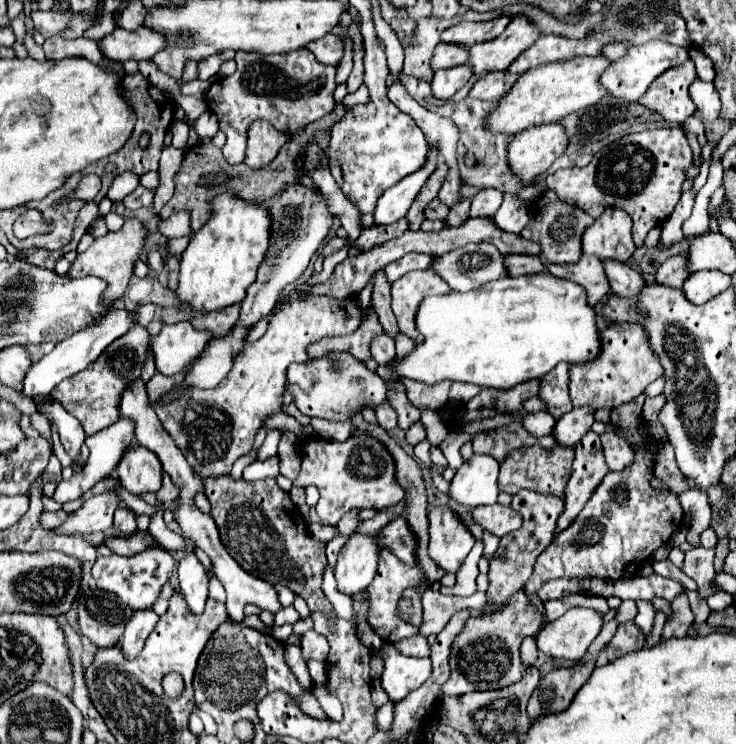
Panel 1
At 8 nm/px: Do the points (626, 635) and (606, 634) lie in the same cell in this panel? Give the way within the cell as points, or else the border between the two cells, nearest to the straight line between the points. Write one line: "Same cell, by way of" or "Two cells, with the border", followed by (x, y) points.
Two cells, with the border (596, 665), (597, 658), (602, 649), (608, 645), (611, 638), (616, 634), (618, 623)

